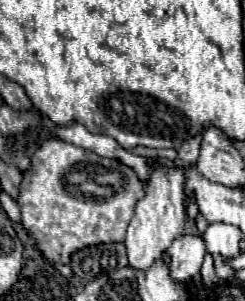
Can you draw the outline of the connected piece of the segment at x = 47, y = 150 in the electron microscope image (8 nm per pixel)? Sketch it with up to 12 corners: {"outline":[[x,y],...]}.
{"outline":[[52,137],[24,173],[22,225],[50,261],[120,243],[144,183]]}

